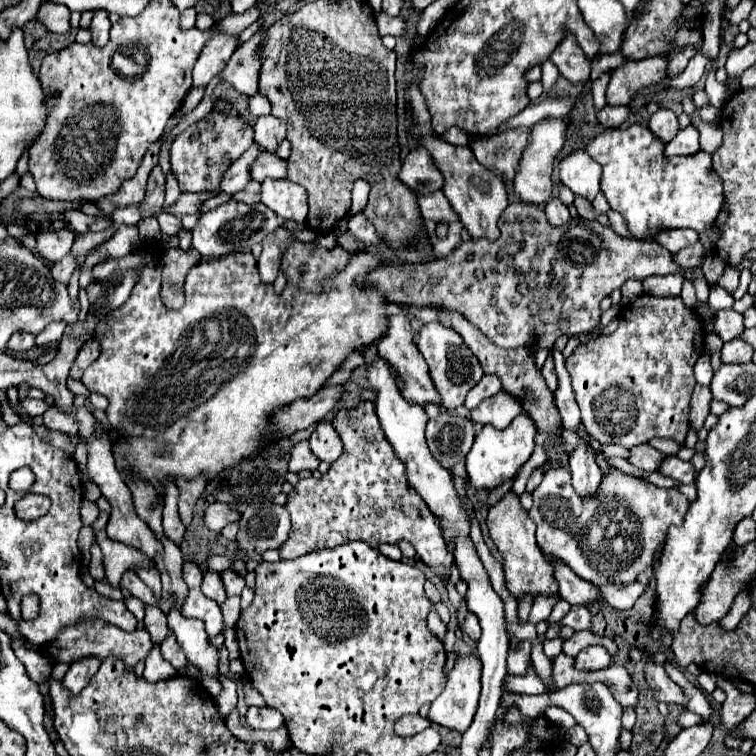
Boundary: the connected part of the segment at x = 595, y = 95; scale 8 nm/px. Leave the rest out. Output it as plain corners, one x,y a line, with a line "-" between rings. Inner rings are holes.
606,71
596,81
592,81
592,99
594,99
596,111
600,111
606,105
606,87
608,87
608,81
610,81
610,73
612,71

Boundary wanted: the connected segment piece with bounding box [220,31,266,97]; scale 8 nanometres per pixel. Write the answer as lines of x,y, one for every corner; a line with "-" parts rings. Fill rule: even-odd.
260,31
246,43
242,43
234,51
226,67
220,71
220,79
232,83
238,91
250,97
258,93
258,75
262,67
258,51
260,51
260,43
264,41
264,37
266,37
266,31

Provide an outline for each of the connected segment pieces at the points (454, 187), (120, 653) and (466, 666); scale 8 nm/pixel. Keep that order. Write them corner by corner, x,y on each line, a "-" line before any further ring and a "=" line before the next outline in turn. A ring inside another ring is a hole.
414,85
414,89
410,89
410,109
414,115
414,129
412,133
420,133
422,139
416,141
418,145
424,145
426,149
430,149
434,161
438,163
438,167
442,169
444,177
446,177
446,185
444,185
444,195
450,201
450,207
458,213
464,229
470,233
472,239
488,239
488,241
496,241
500,237
500,229
498,229
498,219
502,215
502,211
508,205
506,199
506,189
504,183
486,167
482,167
472,149
470,147
454,147
442,139
438,139
434,135
434,131
430,129
430,117
426,117
426,105
424,105
424,97
422,93
418,93
418,85
=
84,619
72,627
66,627
58,633
56,641
58,643
48,641
46,645
42,645
42,653
48,655
54,663
72,665
74,661
84,659
84,657
96,657
100,661
104,661
106,657
116,657
116,659
122,659
126,671
132,671
138,665
138,661
144,661
152,649
152,641
150,641
148,631
136,629
136,631
126,633
102,619
=
460,655
448,673
444,693
430,707
430,721
446,729
464,733
476,713
482,667
476,655

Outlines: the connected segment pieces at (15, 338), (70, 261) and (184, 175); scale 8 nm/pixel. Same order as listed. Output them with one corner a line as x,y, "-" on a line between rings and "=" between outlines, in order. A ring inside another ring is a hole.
14,333
10,337
10,341
8,341
8,351
18,355
18,353
24,353
24,351
32,349
32,345
34,345
34,335
30,335
30,333
=
66,255
62,261
58,261
58,263
54,263
54,269
52,269
52,277
56,279
56,281
60,281
60,283
68,283
68,279
70,279
70,273
74,271
74,257
72,255
=
208,113
202,121
188,127
176,137
170,151
170,165
180,181
184,193
202,193
218,187
222,173
254,143
254,131
242,117
222,117
222,113

